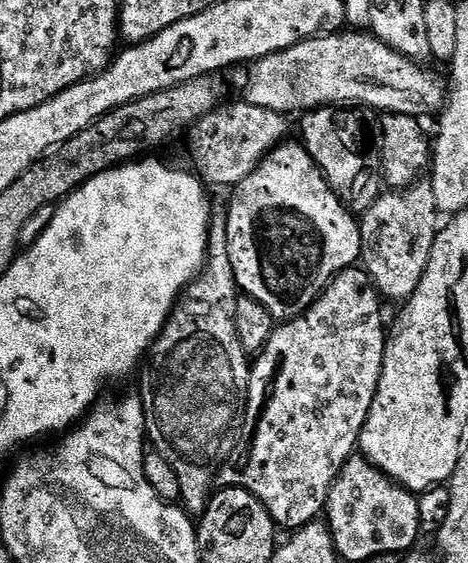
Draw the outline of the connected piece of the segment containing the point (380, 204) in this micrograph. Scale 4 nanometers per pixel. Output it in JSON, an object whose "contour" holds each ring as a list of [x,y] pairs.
{"contour":[[[428,179],[418,180],[409,188],[385,192],[367,211],[363,212],[359,220],[362,251],[360,261],[363,270],[369,273],[379,294],[385,300],[390,299],[402,303],[414,295],[415,289],[419,287],[419,282],[426,271],[432,245],[440,230],[438,218],[440,218],[440,212],[436,205],[435,191]]]}

